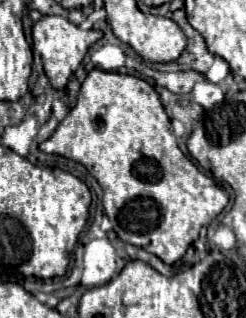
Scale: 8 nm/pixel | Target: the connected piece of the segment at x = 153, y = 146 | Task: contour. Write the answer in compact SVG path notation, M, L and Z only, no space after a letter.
M100 68L90 70L78 92L76 106L58 124L56 132L40 144L40 150L60 154L86 166L104 190L102 206L118 238L156 254L166 264L180 260L186 248L198 238L200 228L208 226L228 204L228 192L202 174L196 164L180 152L170 118L160 104L160 96L146 80L136 76L106 72Z

